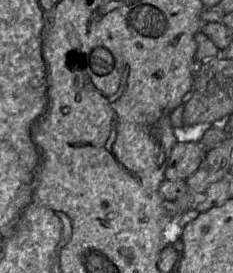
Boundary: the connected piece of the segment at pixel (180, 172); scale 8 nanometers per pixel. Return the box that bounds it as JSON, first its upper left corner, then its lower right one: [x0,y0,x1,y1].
[164,141,205,180]

